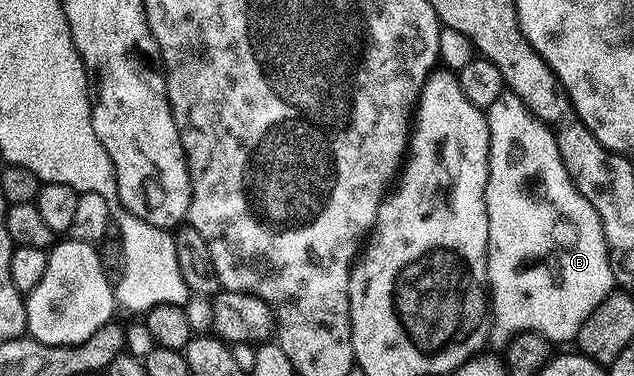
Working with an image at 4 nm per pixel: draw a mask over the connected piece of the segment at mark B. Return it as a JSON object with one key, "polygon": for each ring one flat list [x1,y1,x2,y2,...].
{"polygon":[[503,92,495,103,487,110,489,118,489,174,487,175,487,191,485,192,485,202,487,203,487,219,489,220,489,258,487,259,487,275,489,276,489,295,491,298,491,308,493,311,493,333,508,339,515,333,538,333,543,335,550,343,557,341,572,342,577,336,579,327,607,299,609,293,614,292,615,282,611,263,609,262,609,245,605,241,605,232,601,216,587,203,587,199,573,185,569,178,567,167,559,153,557,146,556,132,546,125,541,118,536,117,521,100,511,92]]}

